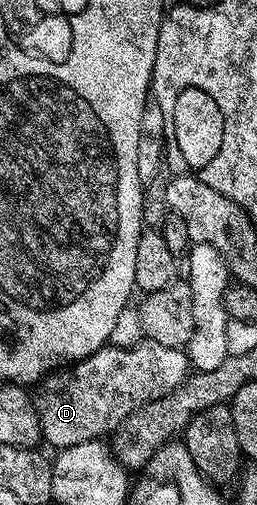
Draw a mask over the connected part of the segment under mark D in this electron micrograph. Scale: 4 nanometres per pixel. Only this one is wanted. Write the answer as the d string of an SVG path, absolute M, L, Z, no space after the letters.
M141 340L135 345L122 349L120 345L106 344L93 355L68 365L62 369L48 373L38 382L33 393L35 410L41 423L43 441L52 445L52 450L68 449L77 443L85 443L96 439L106 438L115 432L115 428L145 403L153 403L172 391L187 380L189 376L189 362L183 349L165 347L161 343Z

